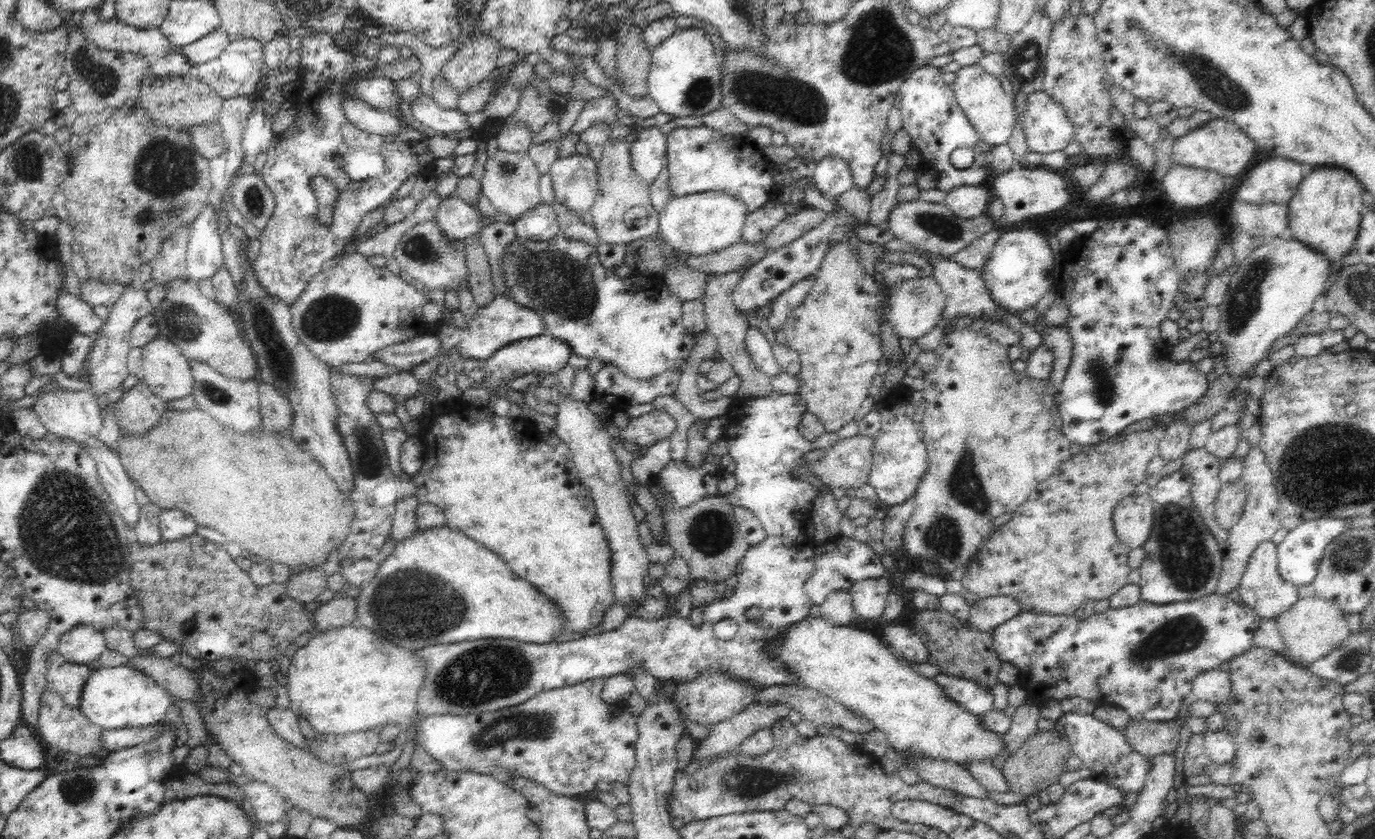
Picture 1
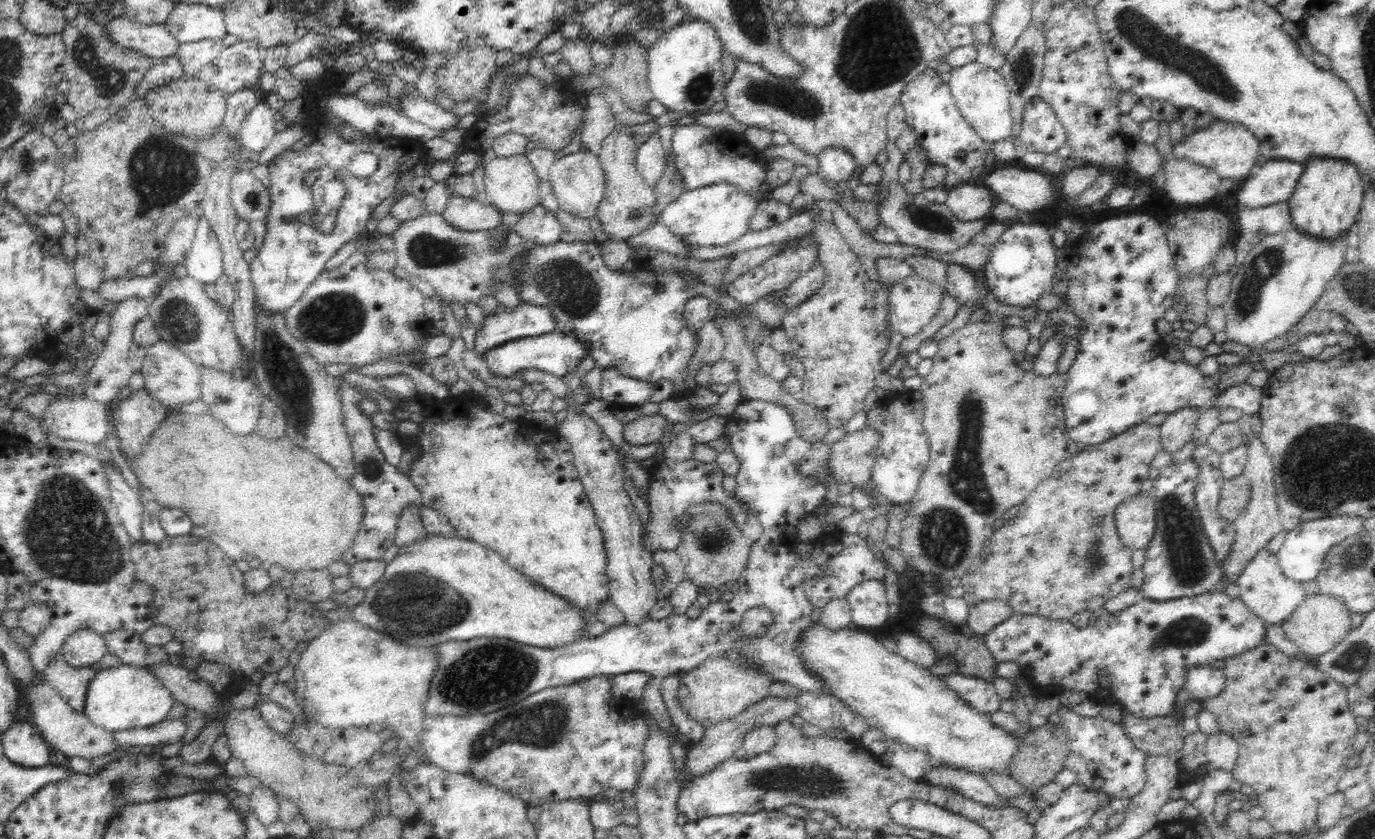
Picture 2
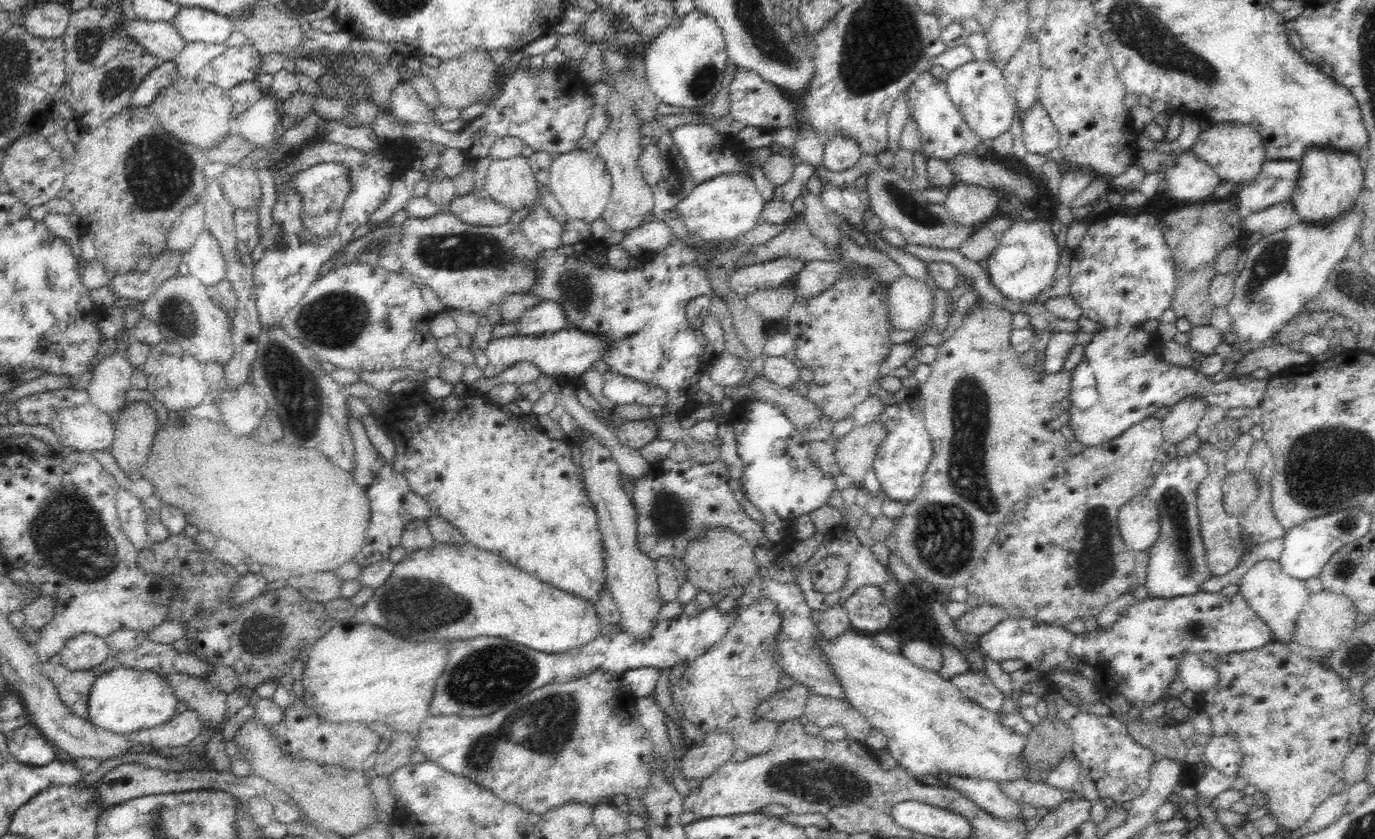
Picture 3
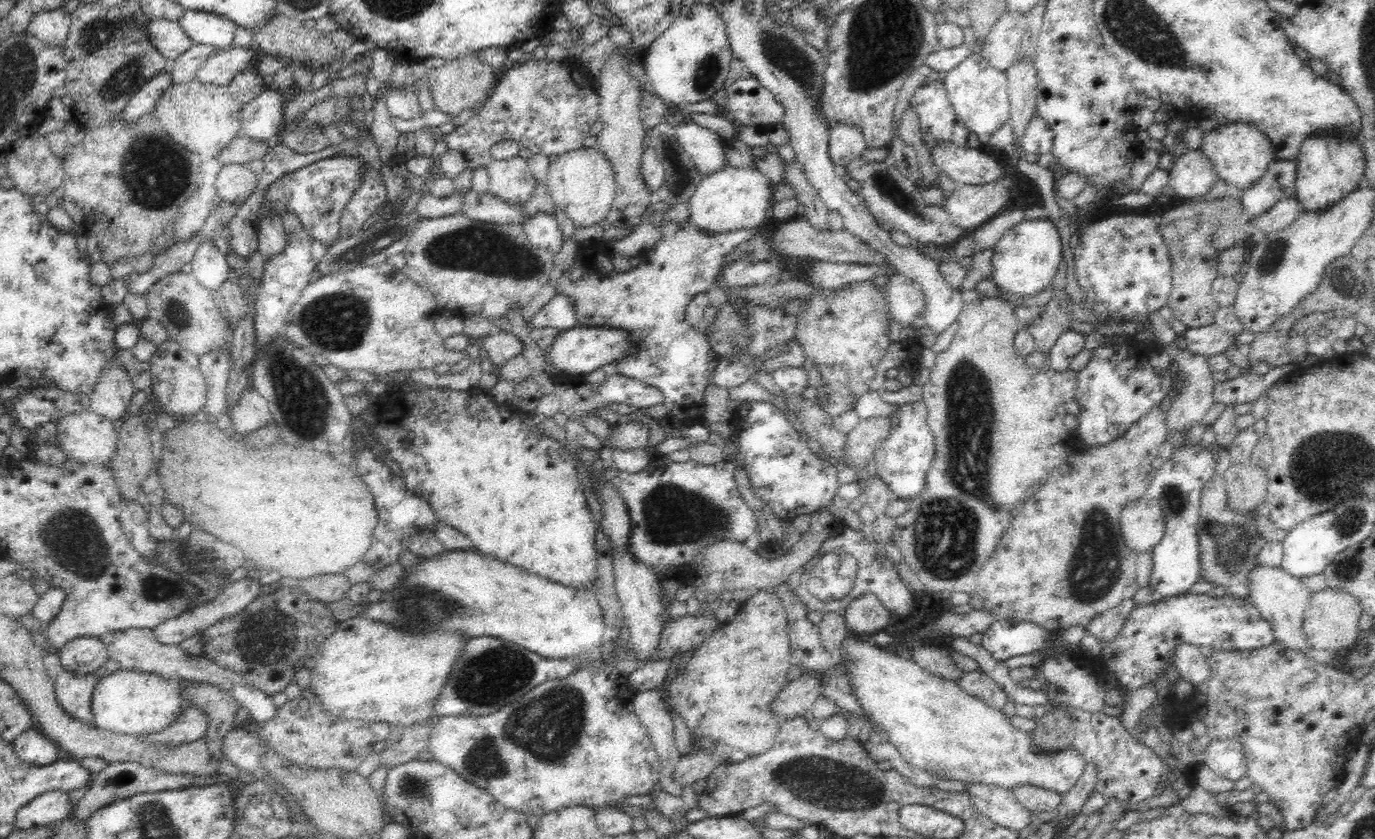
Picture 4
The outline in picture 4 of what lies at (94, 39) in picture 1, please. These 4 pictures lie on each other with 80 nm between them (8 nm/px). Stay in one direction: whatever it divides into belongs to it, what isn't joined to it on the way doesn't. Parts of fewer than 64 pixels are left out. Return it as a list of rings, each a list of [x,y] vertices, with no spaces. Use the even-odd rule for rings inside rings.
[[[153,19],[146,24],[146,33],[150,41],[168,60],[176,60],[177,56],[184,54],[192,40],[185,34],[178,21]]]

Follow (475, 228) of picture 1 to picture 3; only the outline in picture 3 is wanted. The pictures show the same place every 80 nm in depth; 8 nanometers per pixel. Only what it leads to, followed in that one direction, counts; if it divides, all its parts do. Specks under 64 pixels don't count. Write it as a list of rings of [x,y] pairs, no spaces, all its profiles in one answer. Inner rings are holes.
[[[481,192],[456,196],[448,204],[448,212],[468,224],[502,226],[510,221],[514,211]]]

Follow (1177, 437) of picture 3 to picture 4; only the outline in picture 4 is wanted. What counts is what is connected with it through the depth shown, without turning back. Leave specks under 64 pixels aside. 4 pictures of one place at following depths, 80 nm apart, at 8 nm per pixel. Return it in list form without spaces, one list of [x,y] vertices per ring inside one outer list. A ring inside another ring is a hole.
[[[1175,343],[1163,345],[1162,348],[1170,353],[1170,360],[1178,363],[1180,375],[1184,377],[1182,384],[1182,392],[1172,401],[1171,407],[1166,416],[1166,429],[1168,433],[1187,431],[1195,424],[1200,422],[1208,412],[1208,409],[1214,402],[1214,388],[1217,384],[1212,378],[1213,370],[1208,365],[1208,357],[1206,355],[1196,354],[1186,349],[1178,349]]]

